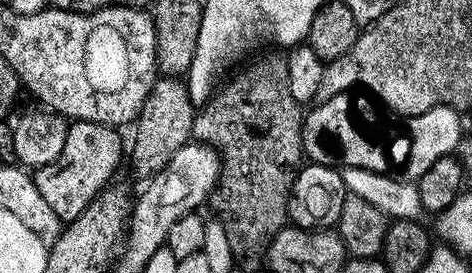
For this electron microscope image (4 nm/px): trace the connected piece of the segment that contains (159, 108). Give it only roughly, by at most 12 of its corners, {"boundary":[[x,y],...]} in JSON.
{"boundary":[[160,75],[133,121],[131,168],[155,176],[191,139],[197,108]]}

